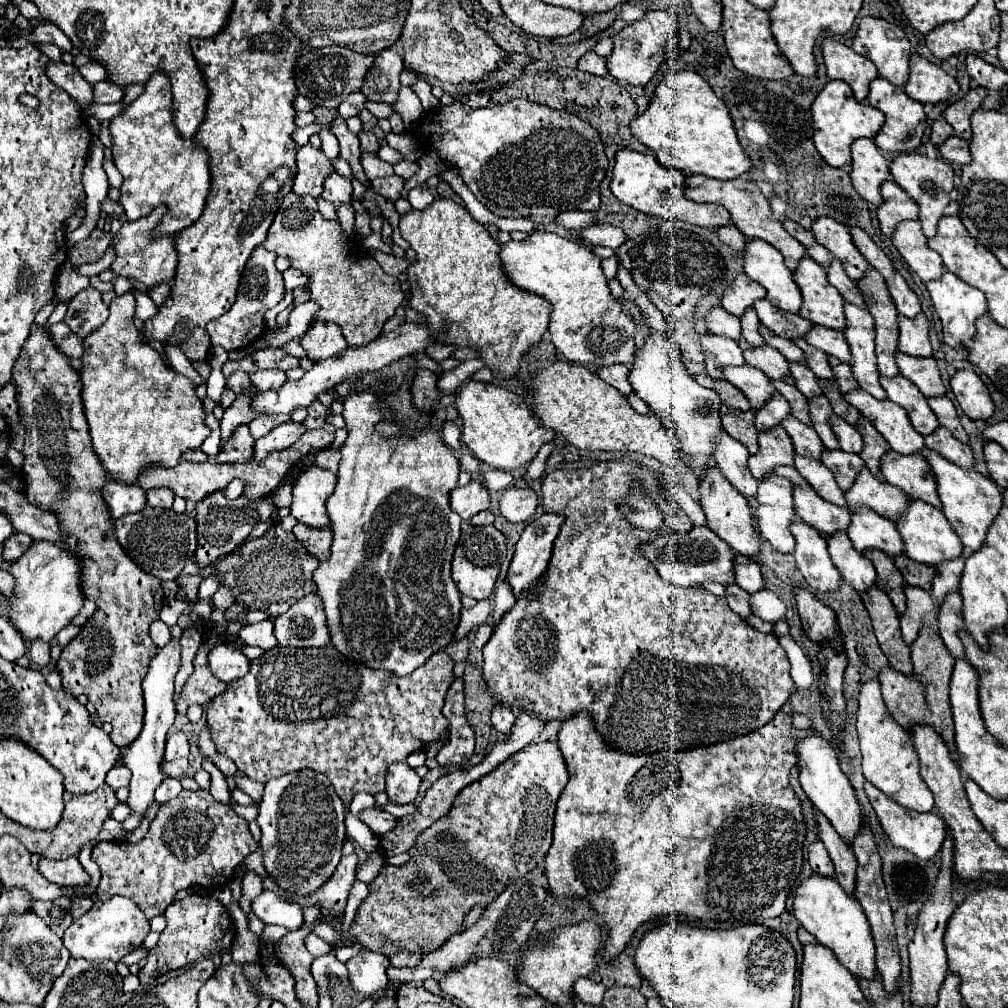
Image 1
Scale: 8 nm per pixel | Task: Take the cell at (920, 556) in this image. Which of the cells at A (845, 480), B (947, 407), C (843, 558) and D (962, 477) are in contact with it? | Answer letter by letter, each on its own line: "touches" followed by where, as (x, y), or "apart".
A: apart
B: apart
C: apart
D: touches (953, 530)

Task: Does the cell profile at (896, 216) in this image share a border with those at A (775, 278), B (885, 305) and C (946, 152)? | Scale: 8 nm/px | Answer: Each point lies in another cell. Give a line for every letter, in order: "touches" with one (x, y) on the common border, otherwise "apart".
A: apart
B: apart
C: apart

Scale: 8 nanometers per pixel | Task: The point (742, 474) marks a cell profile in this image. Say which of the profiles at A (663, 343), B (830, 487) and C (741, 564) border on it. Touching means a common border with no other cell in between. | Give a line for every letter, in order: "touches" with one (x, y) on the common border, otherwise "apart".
A: touches (717, 446)
B: apart
C: apart

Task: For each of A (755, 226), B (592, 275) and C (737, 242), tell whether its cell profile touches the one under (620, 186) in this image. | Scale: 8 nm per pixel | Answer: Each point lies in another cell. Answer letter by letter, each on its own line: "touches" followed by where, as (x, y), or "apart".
A: touches (705, 202)
B: apart
C: touches (723, 226)

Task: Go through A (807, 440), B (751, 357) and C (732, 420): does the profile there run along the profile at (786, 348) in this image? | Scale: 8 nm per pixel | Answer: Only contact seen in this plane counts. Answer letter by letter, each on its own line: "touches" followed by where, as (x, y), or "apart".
A: apart
B: touches (778, 350)
C: apart

